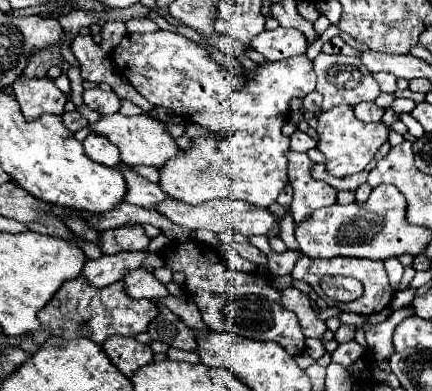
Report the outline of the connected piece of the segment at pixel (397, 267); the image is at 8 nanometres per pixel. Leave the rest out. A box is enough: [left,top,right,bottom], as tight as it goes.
[384,258,404,292]

